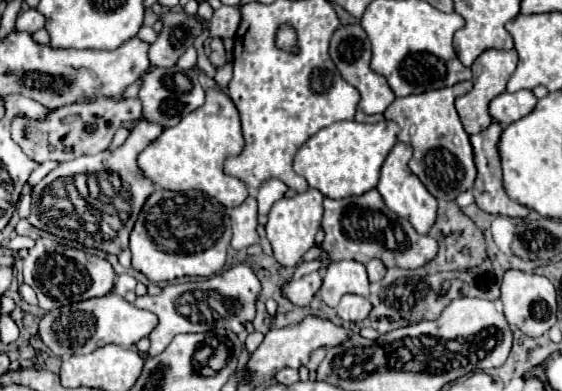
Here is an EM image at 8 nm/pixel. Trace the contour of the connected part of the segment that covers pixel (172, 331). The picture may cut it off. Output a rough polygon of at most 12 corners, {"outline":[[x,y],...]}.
{"outline":[[247,265],[135,299],[157,315],[149,355],[175,335],[255,317],[261,283]]}

